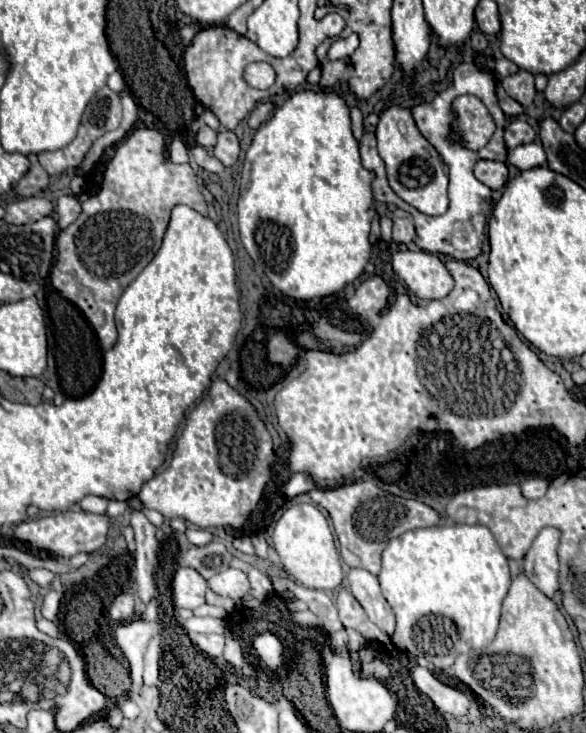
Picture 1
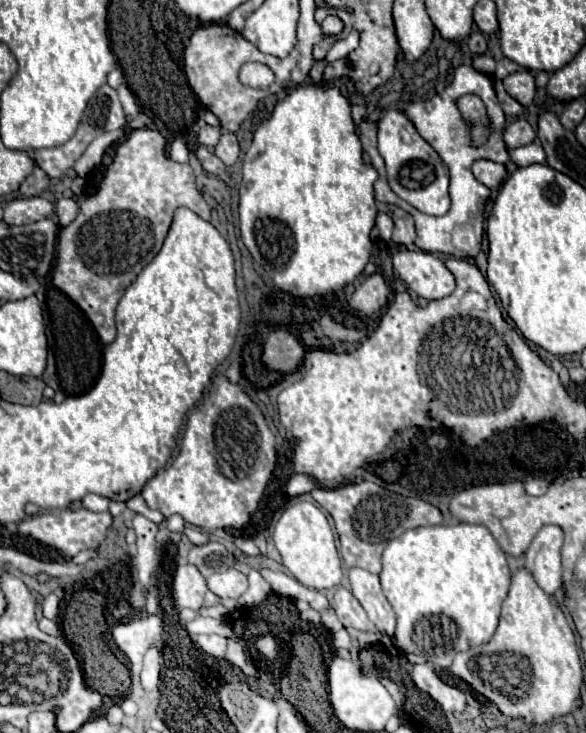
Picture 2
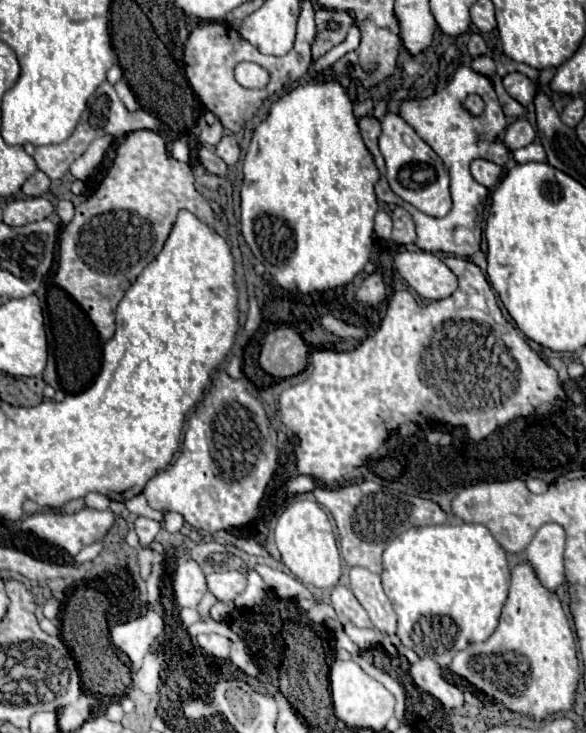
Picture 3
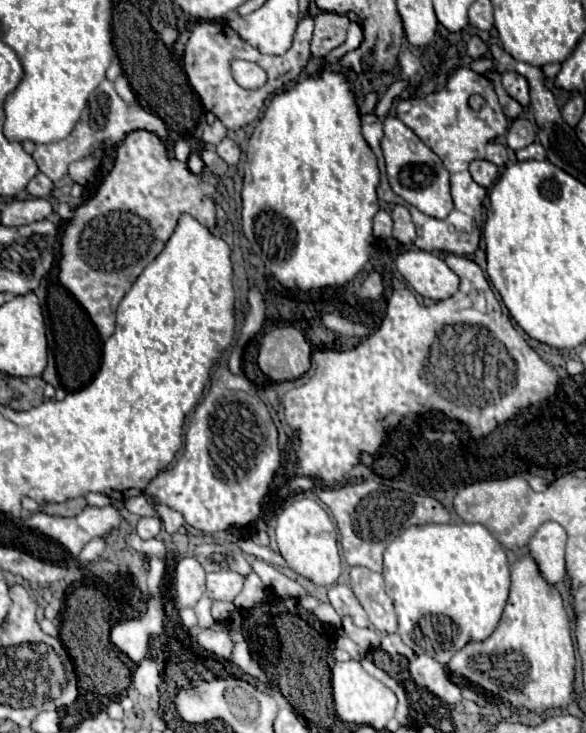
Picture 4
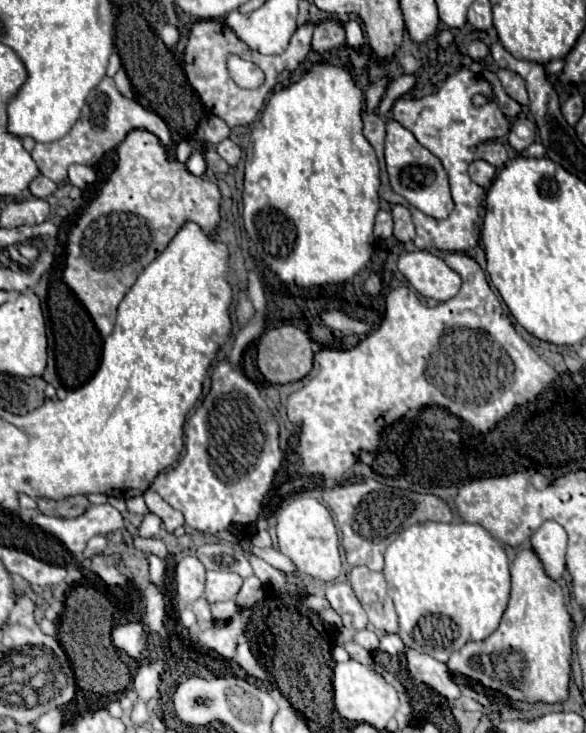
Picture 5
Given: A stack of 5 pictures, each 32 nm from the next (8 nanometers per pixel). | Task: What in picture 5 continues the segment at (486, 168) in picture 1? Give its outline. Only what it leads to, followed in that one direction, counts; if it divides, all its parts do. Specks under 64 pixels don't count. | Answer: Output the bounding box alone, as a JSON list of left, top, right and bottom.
[468,160,496,188]

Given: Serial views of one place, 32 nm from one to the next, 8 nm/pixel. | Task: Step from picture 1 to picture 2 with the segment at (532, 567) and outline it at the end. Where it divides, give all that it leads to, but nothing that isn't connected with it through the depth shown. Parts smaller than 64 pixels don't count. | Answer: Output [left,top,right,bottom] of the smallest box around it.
[524,526,564,596]

